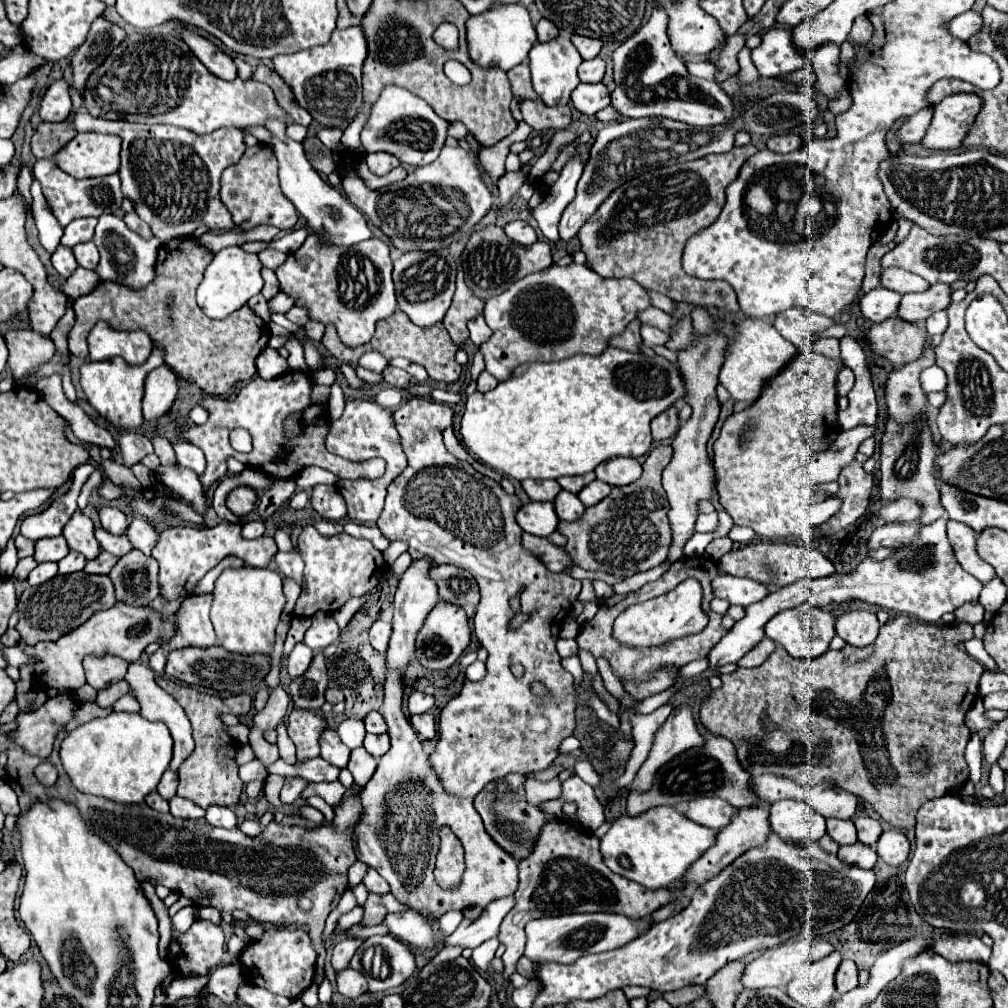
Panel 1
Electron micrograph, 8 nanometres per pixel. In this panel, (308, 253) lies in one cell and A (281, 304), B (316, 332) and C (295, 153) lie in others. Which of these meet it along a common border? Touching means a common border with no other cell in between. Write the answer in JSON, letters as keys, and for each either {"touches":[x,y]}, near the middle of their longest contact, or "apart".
{"A":{"touches":[290,294]},"B":{"touches":[319,320]},"C":{"touches":[337,244]}}

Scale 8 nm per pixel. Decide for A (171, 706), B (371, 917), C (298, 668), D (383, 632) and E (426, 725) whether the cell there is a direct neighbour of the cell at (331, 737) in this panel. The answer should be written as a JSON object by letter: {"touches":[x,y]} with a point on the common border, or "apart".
{"A":"apart","B":"apart","C":"apart","D":"apart","E":"apart"}

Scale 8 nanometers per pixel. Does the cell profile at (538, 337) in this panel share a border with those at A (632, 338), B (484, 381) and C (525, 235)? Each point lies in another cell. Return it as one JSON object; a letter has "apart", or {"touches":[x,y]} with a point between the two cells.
{"A":{"touches":[620,332]},"B":{"touches":[492,375]},"C":"apart"}

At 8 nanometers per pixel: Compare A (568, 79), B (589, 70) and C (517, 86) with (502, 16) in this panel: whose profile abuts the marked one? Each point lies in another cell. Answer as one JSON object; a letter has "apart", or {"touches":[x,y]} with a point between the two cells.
{"A":{"touches":[530,49]},"B":"apart","C":{"touches":[516,65]}}

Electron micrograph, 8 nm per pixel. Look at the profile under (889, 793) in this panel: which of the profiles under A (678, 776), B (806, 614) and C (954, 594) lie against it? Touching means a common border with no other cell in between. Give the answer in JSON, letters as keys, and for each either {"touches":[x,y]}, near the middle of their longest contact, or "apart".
{"A":{"touches":[735,751]},"B":{"touches":[799,658]},"C":{"touches":[916,618]}}

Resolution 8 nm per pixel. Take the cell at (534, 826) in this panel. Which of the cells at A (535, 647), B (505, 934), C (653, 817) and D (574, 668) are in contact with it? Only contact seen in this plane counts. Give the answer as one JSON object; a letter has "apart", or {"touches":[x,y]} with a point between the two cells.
{"A":{"touches":[501,777]},"B":{"touches":[536,841]},"C":"apart","D":"apart"}

